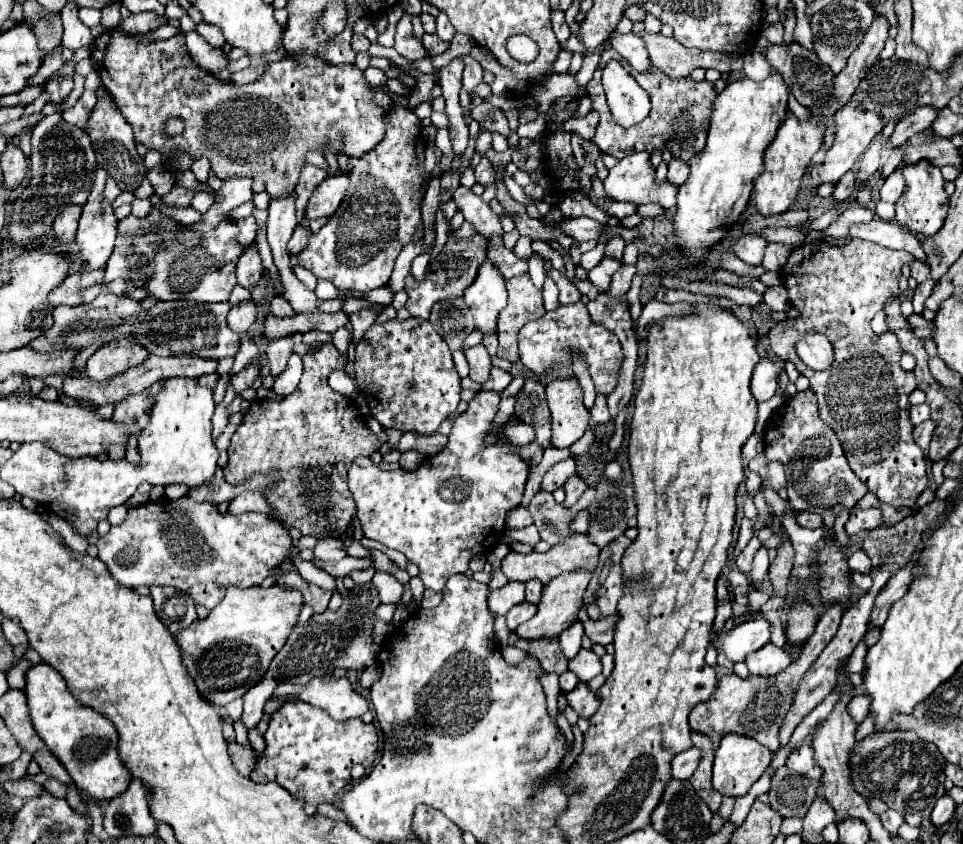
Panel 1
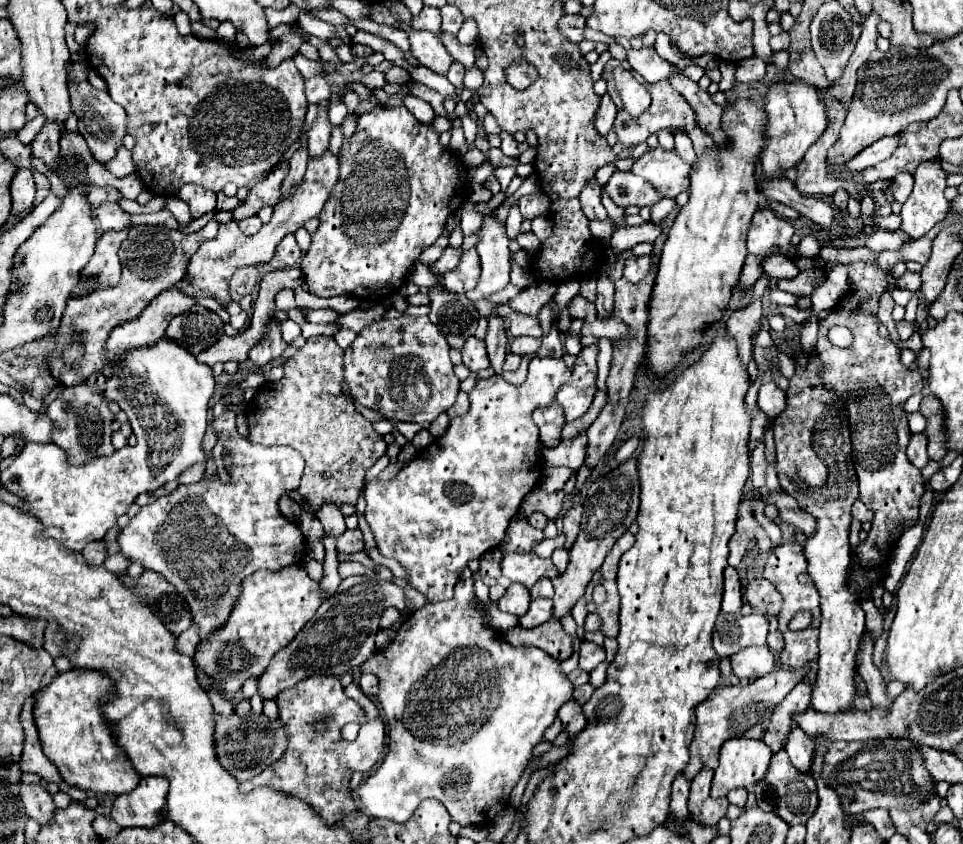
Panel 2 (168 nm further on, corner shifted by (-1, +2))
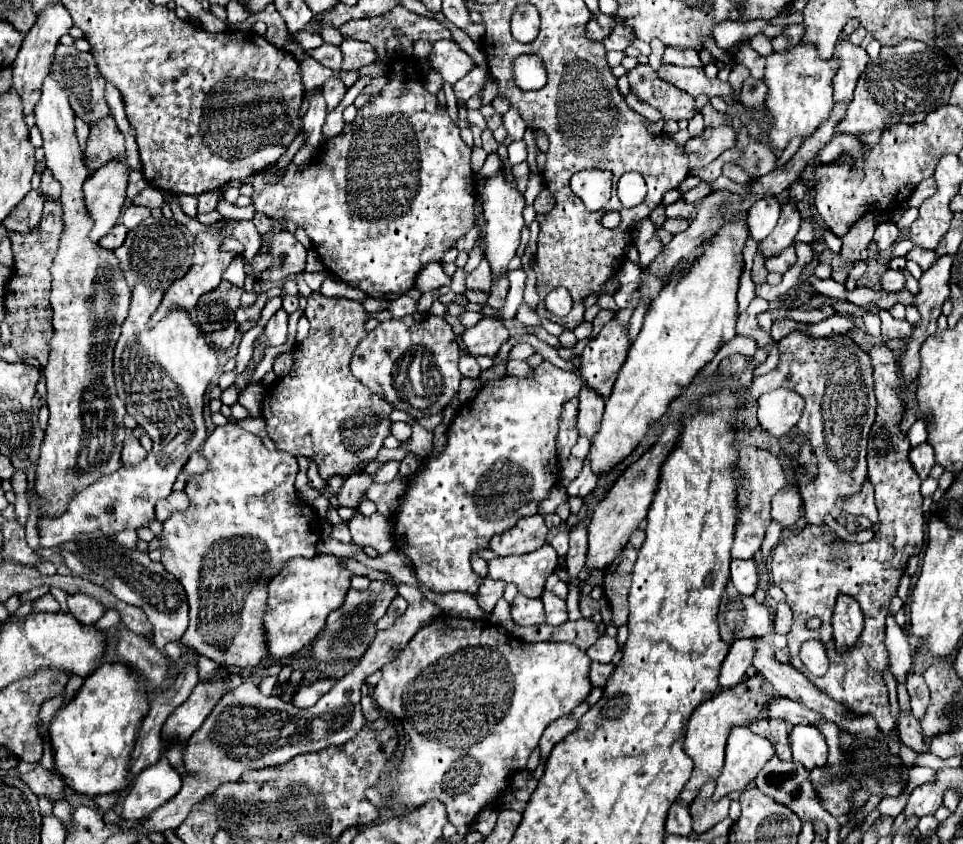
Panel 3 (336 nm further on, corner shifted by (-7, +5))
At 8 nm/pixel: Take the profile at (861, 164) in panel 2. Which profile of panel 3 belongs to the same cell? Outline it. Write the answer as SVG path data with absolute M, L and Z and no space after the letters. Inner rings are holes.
M836 132L832 136L832 140L816 154L816 160L822 164L832 164L832 162L836 162L836 158L842 158L842 156L850 156L852 164L854 164L854 160L864 158L866 152L854 136L846 136L846 134Z

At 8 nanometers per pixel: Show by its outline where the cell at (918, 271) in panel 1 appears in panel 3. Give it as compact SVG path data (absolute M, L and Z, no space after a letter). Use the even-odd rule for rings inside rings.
M886 270L882 276L882 288L888 292L898 292L906 286L904 270Z

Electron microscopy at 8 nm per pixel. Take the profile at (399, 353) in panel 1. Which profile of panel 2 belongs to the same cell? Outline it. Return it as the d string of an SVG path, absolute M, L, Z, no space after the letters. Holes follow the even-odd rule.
M404 313L404 315L398 317L398 319L382 319L382 321L376 321L376 323L372 323L370 327L364 327L364 331L358 333L358 337L354 339L354 343L352 343L352 345L346 349L346 353L344 353L344 379L346 379L346 383L348 383L350 395L352 395L358 403L362 403L364 407L376 409L378 413L382 413L382 415L386 415L386 417L390 417L390 419L396 419L396 421L414 421L414 423L420 423L420 425L428 427L440 413L444 413L450 405L454 405L456 395L458 395L458 391L460 391L460 381L458 381L458 377L454 375L454 371L452 371L454 365L452 365L452 361L450 361L448 351L450 351L448 341L444 339L444 335L440 333L440 329L438 329L428 317L412 317L412 315L406 315L406 313Z

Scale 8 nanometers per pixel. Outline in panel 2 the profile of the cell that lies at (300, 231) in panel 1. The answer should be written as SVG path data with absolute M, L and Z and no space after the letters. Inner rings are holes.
M286 235L278 247L276 247L276 253L274 257L268 261L270 269L284 269L284 267L294 267L298 265L302 259L302 251L294 239L294 235Z

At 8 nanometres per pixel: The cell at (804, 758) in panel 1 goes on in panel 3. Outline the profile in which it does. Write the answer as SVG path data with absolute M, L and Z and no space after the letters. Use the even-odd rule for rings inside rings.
M794 726L790 732L790 746L792 758L806 770L826 764L828 746L822 732L814 726Z

